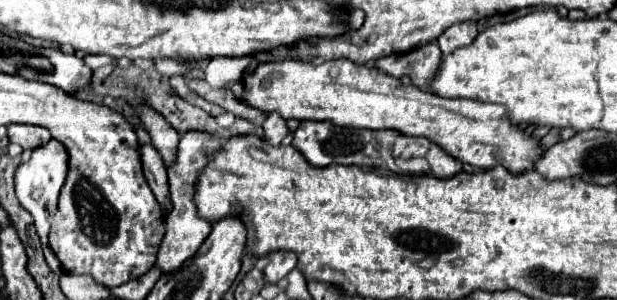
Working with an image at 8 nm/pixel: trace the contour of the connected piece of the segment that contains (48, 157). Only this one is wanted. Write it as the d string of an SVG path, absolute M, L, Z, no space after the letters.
M50 139L42 147L32 149L30 159L26 163L22 163L18 167L18 171L16 171L16 197L18 197L20 205L34 217L34 225L36 225L36 231L38 231L42 247L44 247L46 263L52 267L52 271L56 275L62 275L64 271L62 271L56 255L48 247L48 231L50 231L50 223L52 223L54 213L56 213L60 189L62 189L62 185L66 181L66 173L68 173L68 153L66 153L64 145L58 143L56 139Z

